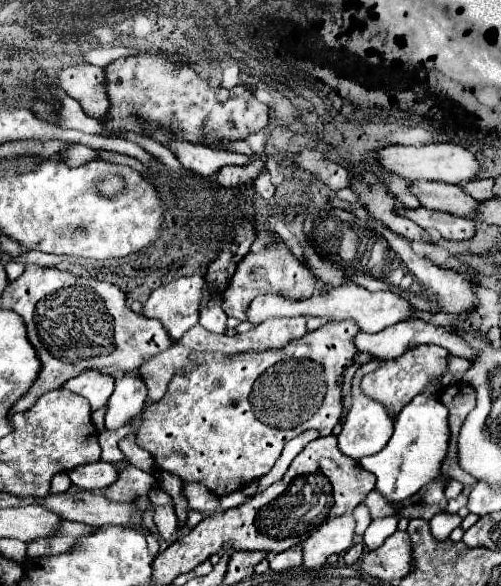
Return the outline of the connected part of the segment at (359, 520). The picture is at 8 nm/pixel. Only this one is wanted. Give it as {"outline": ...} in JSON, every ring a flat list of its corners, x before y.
{"outline":[[364,503,358,505,358,507,352,511,352,515,354,515,354,519,356,519,356,535,362,537,364,531,366,531,366,527,372,523,368,511,364,511]]}

